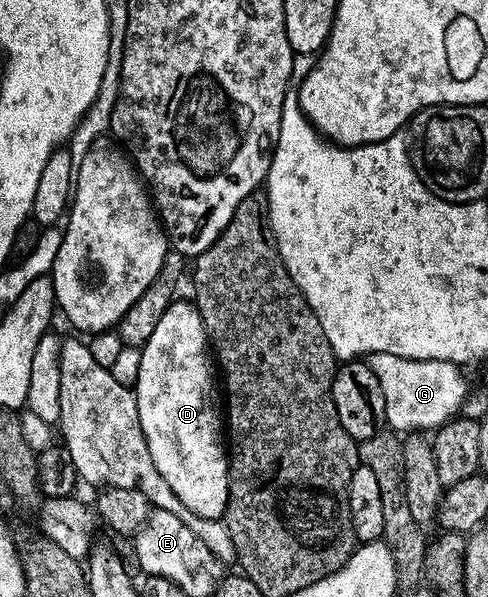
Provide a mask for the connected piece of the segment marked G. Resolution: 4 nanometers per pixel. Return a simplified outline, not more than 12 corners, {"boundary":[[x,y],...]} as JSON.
{"boundary":[[374,352],[387,428],[440,428],[460,411],[460,365]]}

